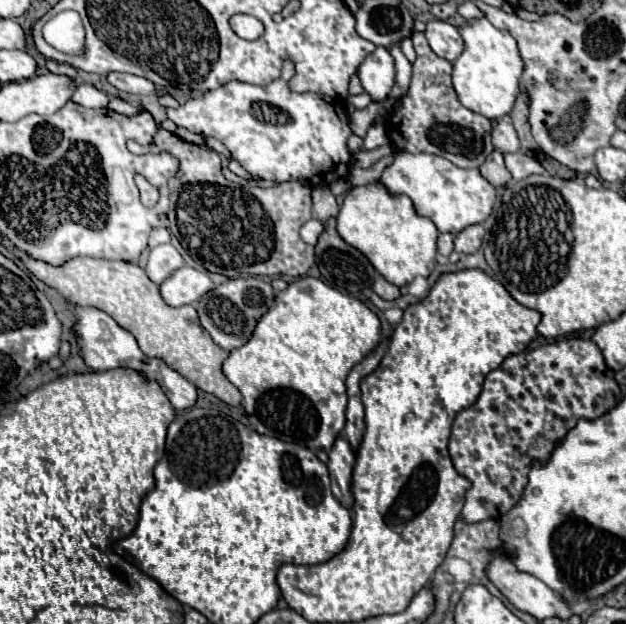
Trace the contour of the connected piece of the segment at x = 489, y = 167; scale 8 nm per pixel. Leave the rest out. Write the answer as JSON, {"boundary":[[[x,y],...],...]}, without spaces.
{"boundary":[[[494,150],[490,154],[490,158],[480,166],[480,172],[496,188],[506,186],[512,180],[512,176],[510,176],[510,172],[508,172],[508,168],[504,164],[504,154],[498,152],[498,150]]]}

